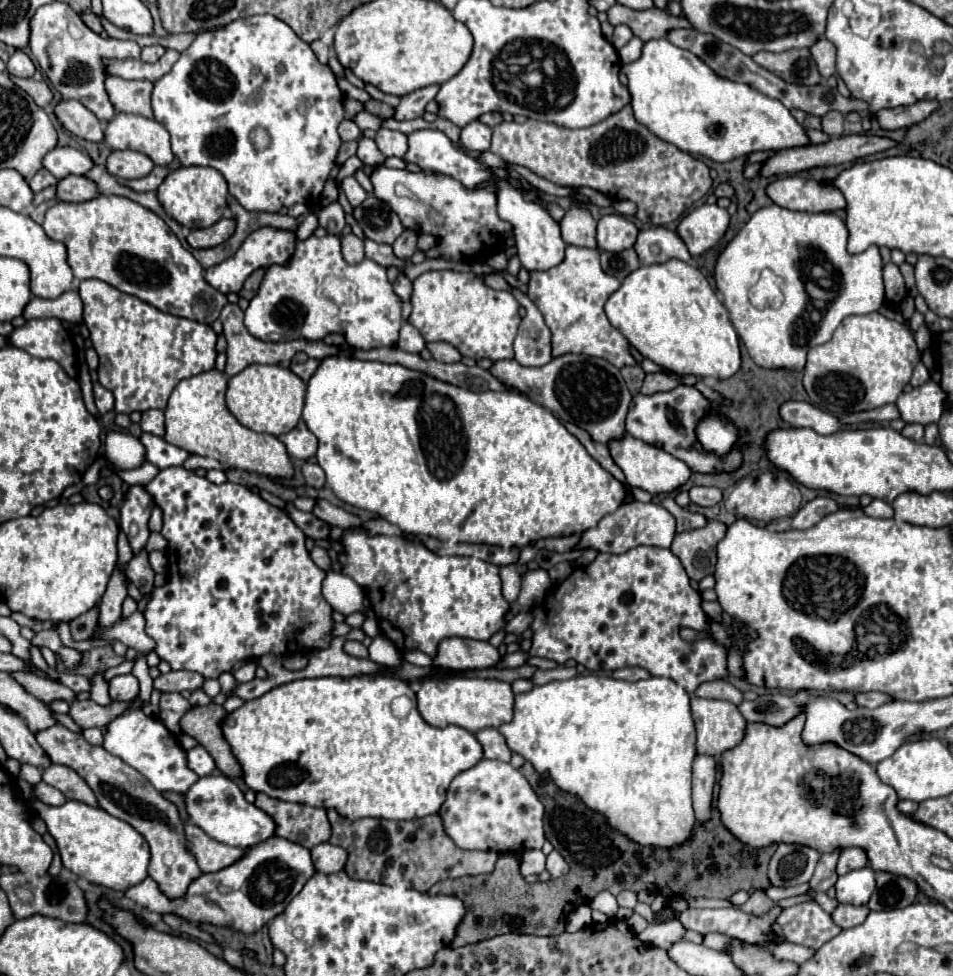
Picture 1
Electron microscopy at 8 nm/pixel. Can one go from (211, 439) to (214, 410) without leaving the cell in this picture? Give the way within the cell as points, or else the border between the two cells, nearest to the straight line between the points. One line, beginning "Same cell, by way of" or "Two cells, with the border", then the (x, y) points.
Same cell, by way of (206, 428)

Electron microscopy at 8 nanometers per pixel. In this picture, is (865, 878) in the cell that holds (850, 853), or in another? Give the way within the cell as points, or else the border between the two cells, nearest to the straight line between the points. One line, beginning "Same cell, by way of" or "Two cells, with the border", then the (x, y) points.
Two cells, with the border (838, 876), (848, 874), (849, 872), (851, 872), (851, 870), (861, 869), (865, 868), (865, 866), (870, 866)

